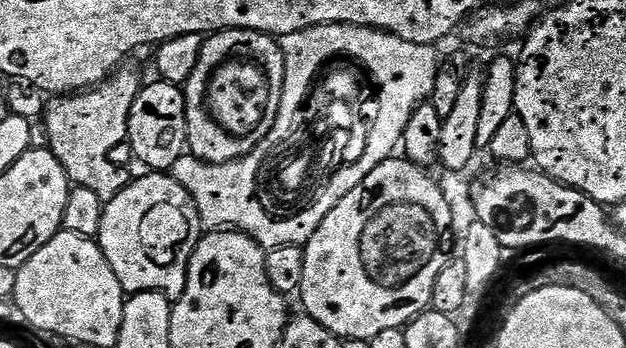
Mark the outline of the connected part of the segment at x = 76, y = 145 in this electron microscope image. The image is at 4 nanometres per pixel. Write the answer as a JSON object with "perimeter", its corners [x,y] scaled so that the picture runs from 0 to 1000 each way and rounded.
{"perimeter":[[[203,195],[185,198],[165,241],[131,267],[89,276],[75,313],[73,414],[81,443],[107,494],[115,534],[142,537],[166,583],[181,575],[212,517],[198,477],[184,474],[174,457],[174,434],[203,402],[206,319],[225,253],[220,204]]]}

